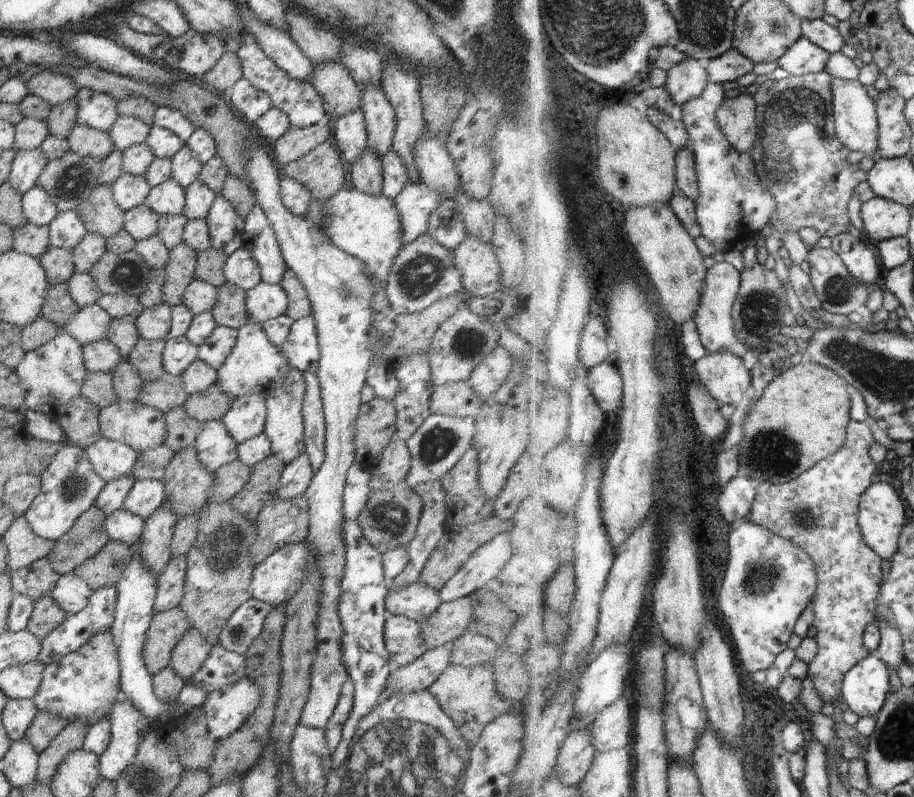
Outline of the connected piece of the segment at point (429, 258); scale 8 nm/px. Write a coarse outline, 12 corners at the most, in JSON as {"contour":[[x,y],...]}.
{"contour":[[427,232],[386,280],[394,315],[463,292],[454,251]]}

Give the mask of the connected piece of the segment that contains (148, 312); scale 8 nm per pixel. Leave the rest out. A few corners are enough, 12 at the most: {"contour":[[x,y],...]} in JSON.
{"contour":[[172,308],[143,309],[135,319],[140,337],[165,340]]}

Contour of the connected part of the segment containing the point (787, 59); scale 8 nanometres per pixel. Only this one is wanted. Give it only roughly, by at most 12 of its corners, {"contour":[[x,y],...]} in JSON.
{"contour":[[803,37],[779,60],[790,75],[826,71],[831,52]]}

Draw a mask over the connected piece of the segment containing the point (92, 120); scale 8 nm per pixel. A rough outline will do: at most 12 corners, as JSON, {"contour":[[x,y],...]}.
{"contour":[[80,88],[77,124],[108,133],[119,117],[108,94]]}

